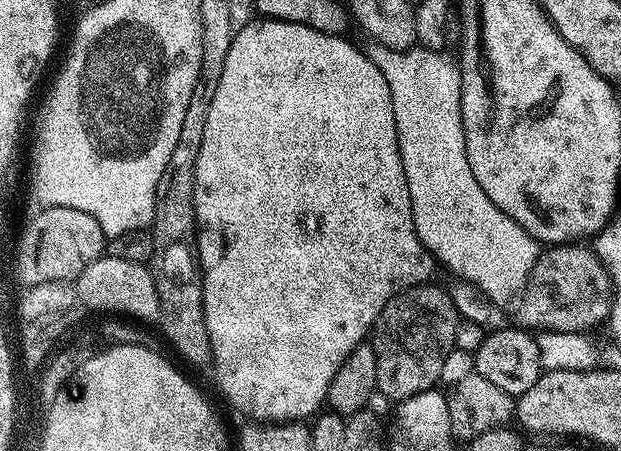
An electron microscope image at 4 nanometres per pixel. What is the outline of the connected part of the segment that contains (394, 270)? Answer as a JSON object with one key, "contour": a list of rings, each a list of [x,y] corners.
{"contour":[[[254,18],[251,24],[243,28],[241,25],[234,33],[232,46],[228,46],[224,74],[220,74],[220,86],[216,86],[212,106],[208,106],[208,122],[204,122],[204,142],[200,142],[200,154],[196,158],[194,222],[212,369],[227,402],[254,422],[302,422],[313,417],[323,407],[332,378],[341,364],[373,333],[374,324],[390,299],[407,288],[417,288],[435,279],[435,261],[416,234],[412,210],[404,206],[402,159],[396,151],[388,82],[384,82],[384,74],[376,70],[369,55],[348,41],[283,20]]]}

